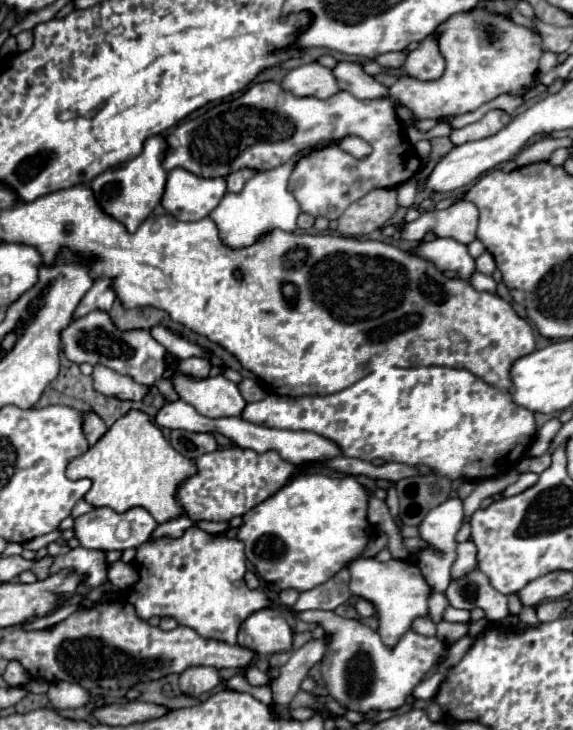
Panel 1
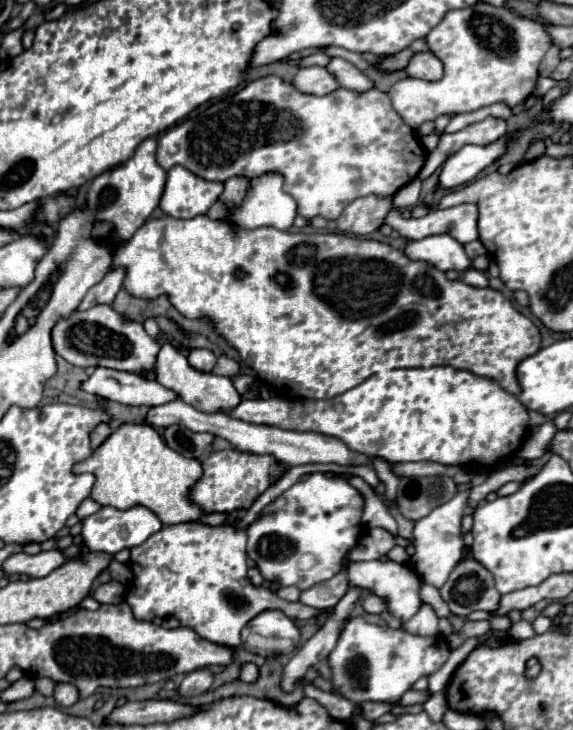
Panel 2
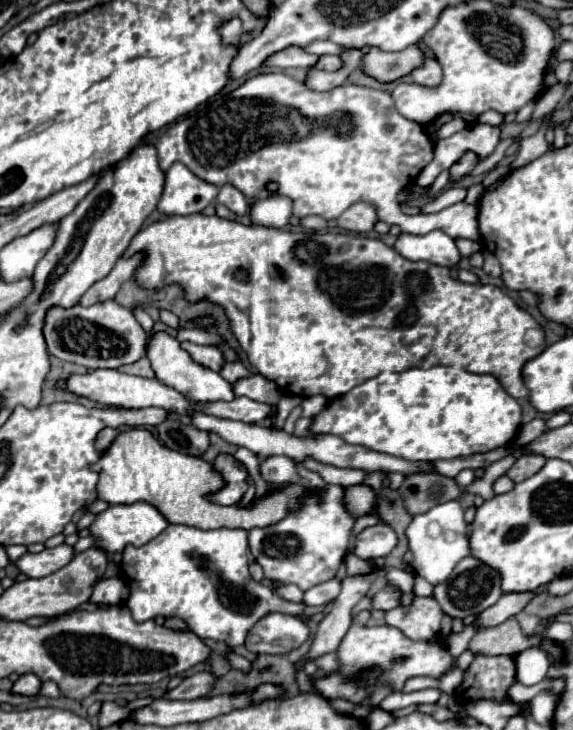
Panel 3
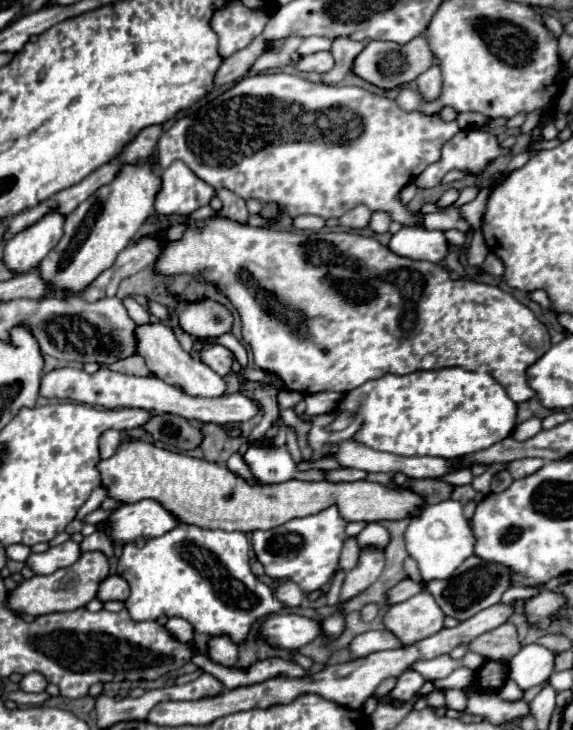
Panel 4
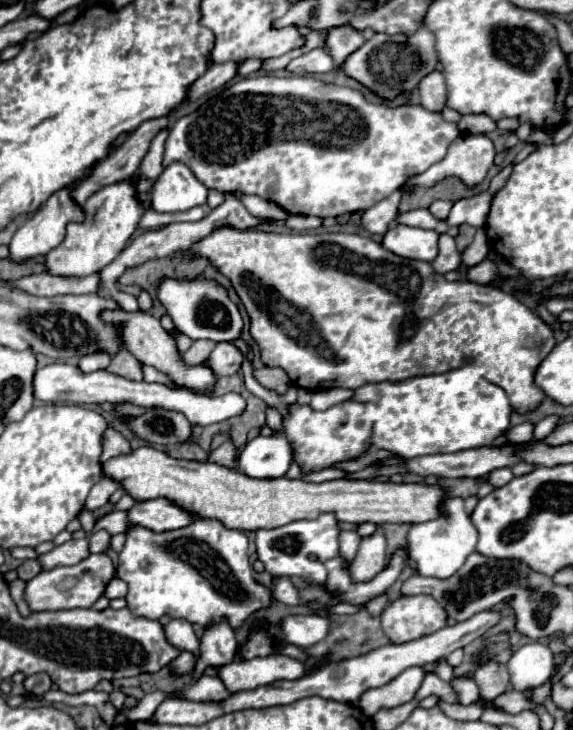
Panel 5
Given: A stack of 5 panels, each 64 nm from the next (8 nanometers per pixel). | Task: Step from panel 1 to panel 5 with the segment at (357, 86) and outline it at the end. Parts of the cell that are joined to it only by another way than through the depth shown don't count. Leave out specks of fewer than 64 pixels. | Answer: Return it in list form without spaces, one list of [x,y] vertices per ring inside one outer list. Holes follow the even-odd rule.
[[[314,48],[314,50],[294,58],[286,66],[286,70],[292,74],[322,74],[322,72],[330,72],[332,68],[334,68],[332,58],[320,48]]]

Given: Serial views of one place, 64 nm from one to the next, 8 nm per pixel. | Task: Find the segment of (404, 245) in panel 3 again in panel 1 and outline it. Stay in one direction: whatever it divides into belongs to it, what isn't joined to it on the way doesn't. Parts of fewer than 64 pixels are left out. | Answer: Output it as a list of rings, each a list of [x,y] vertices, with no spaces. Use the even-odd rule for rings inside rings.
[[[434,238],[428,242],[420,242],[410,250],[414,256],[420,256],[428,262],[432,262],[442,272],[452,270],[462,280],[468,280],[468,276],[476,270],[474,258],[470,258],[464,244],[452,240],[452,238]]]

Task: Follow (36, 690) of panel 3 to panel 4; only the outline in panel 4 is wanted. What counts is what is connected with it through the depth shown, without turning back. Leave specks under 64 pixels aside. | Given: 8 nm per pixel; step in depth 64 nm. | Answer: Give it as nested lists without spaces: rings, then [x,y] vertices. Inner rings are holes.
[[[40,672],[26,674],[20,682],[20,688],[24,692],[44,692],[46,686],[48,686],[48,680],[44,680],[44,676],[40,676]]]

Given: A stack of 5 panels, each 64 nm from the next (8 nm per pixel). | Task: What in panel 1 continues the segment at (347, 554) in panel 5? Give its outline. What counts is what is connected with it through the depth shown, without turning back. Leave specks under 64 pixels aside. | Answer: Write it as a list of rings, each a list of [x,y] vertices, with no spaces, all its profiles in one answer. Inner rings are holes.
[[[376,558],[354,560],[350,564],[350,592],[374,604],[376,614],[380,618],[378,632],[384,644],[388,646],[394,646],[396,640],[410,630],[410,622],[414,618],[428,614],[426,598],[428,598],[430,586],[422,578],[416,562],[410,562],[410,560],[388,560],[388,562],[378,562]]]

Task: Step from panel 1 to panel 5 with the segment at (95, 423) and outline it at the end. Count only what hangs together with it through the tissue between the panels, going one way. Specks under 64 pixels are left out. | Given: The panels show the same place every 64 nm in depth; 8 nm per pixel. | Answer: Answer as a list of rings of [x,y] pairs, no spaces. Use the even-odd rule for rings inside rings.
[[[108,428],[108,430],[104,432],[102,448],[104,448],[104,450],[102,450],[100,462],[106,462],[106,460],[110,460],[110,458],[114,458],[114,456],[122,456],[122,454],[132,452],[130,442],[128,442],[120,432],[116,432],[116,430],[112,430],[112,428]]]

